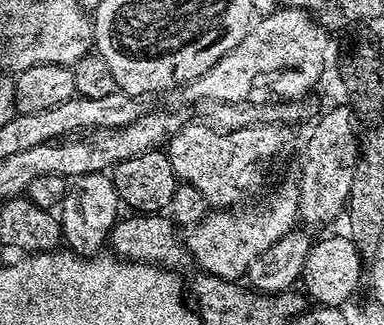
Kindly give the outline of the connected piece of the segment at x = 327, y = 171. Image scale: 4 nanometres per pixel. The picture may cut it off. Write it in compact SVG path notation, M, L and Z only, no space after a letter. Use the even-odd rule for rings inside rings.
M352 108L329 109L313 125L309 142L305 145L305 163L301 167L301 181L297 194L300 220L309 225L333 221L346 212L351 183L355 179L357 158L361 156L359 125ZM354 121L354 122L353 122ZM357 125L358 129L357 129Z

